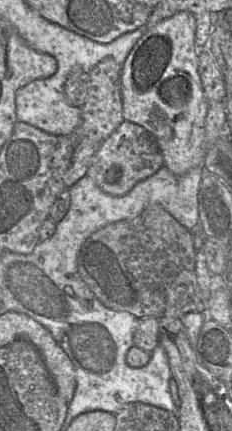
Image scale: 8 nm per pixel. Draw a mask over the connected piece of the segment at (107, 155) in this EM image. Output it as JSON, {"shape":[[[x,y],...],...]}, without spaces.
{"shape":[[[123,120],[117,129],[101,143],[86,175],[103,192],[112,196],[122,196],[163,166],[163,155],[155,138],[142,126]]]}

